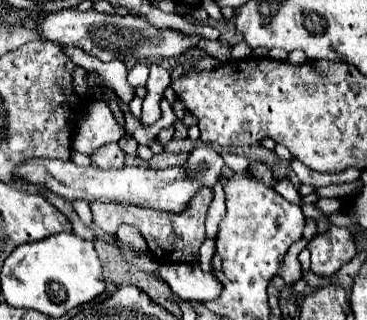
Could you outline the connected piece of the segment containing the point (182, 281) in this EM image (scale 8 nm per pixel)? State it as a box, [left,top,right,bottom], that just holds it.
[158,263,220,303]

